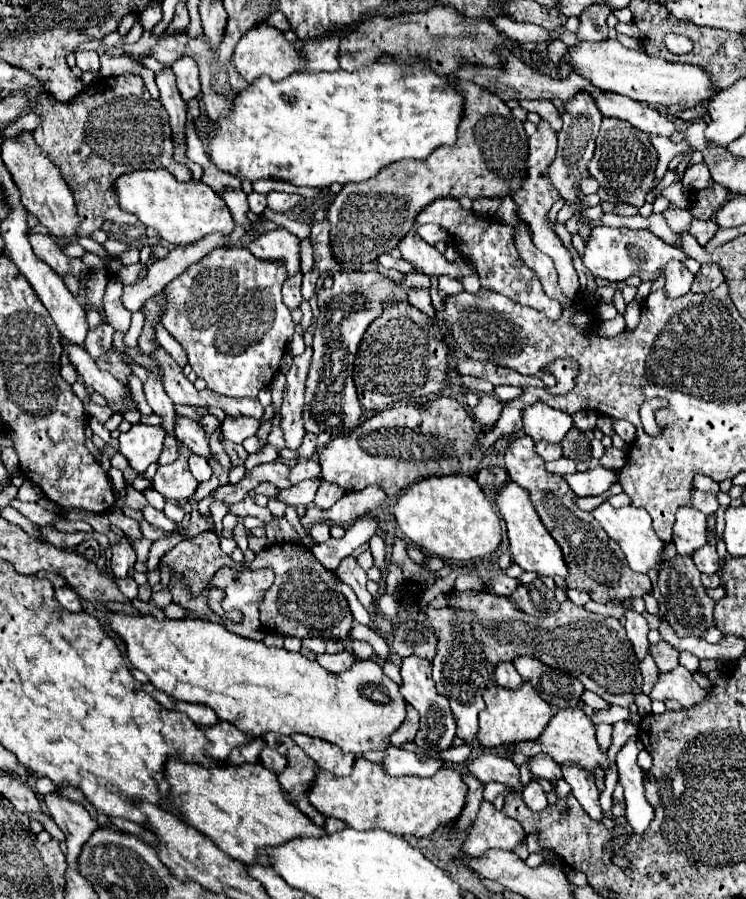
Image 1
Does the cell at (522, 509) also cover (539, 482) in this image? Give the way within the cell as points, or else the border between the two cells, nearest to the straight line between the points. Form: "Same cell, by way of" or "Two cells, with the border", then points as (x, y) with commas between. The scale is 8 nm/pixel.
Two cells, with the border (510, 480), (528, 491), (530, 502), (532, 502), (533, 507), (536, 509), (544, 528), (552, 535), (552, 538), (556, 540), (561, 548)

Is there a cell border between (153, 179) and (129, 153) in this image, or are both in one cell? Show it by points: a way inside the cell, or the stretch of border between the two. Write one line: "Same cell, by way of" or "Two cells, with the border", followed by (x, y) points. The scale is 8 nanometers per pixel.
Two cells, with the border (117, 198), (116, 180), (120, 176), (135, 172), (136, 170), (164, 169), (170, 172), (172, 176), (175, 176), (179, 181), (190, 181), (192, 179)

